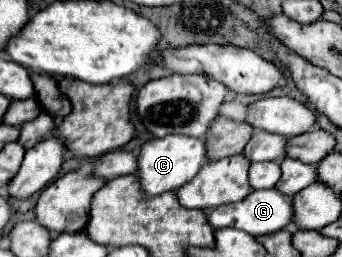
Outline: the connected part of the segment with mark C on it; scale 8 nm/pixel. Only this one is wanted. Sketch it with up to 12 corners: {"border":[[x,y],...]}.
{"border":[[171,134],[143,144],[139,182],[159,196],[207,164],[203,138]]}

